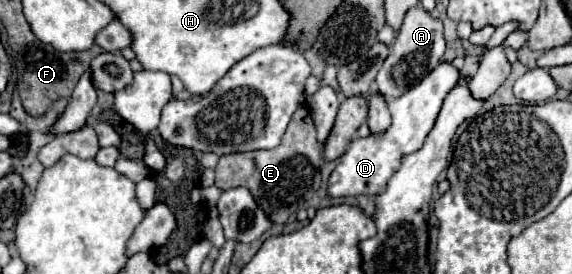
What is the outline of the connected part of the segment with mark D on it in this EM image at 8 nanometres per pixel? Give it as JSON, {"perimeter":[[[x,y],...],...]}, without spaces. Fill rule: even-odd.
{"perimeter":[[[439,63],[419,85],[409,89],[405,95],[397,99],[389,99],[391,109],[391,125],[383,135],[355,137],[347,151],[341,155],[337,167],[333,169],[327,185],[329,197],[359,197],[359,195],[377,195],[377,191],[385,189],[389,175],[397,171],[401,159],[423,147],[425,137],[433,129],[433,123],[441,111],[443,99],[455,87],[459,79],[459,71],[451,63]]]}

